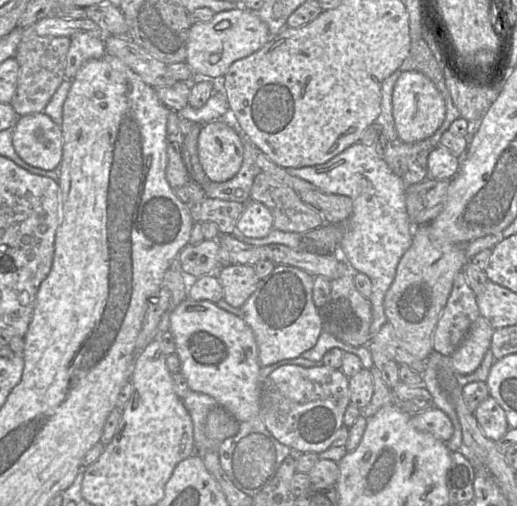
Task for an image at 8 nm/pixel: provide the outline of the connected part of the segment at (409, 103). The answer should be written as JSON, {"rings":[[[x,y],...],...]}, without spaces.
{"rings":[[[404,71],[393,89],[392,113],[399,139],[415,143],[431,137],[440,128],[445,119],[446,104],[430,78],[418,71]]]}

